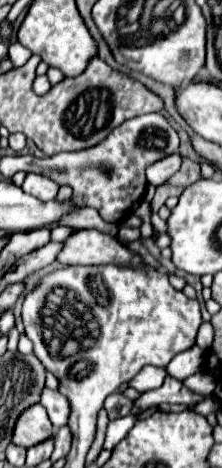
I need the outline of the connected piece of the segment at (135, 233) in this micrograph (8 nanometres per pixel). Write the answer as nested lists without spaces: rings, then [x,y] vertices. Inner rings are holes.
[[[123,226],[117,234],[118,240],[123,243],[132,242],[140,238],[139,228]]]

